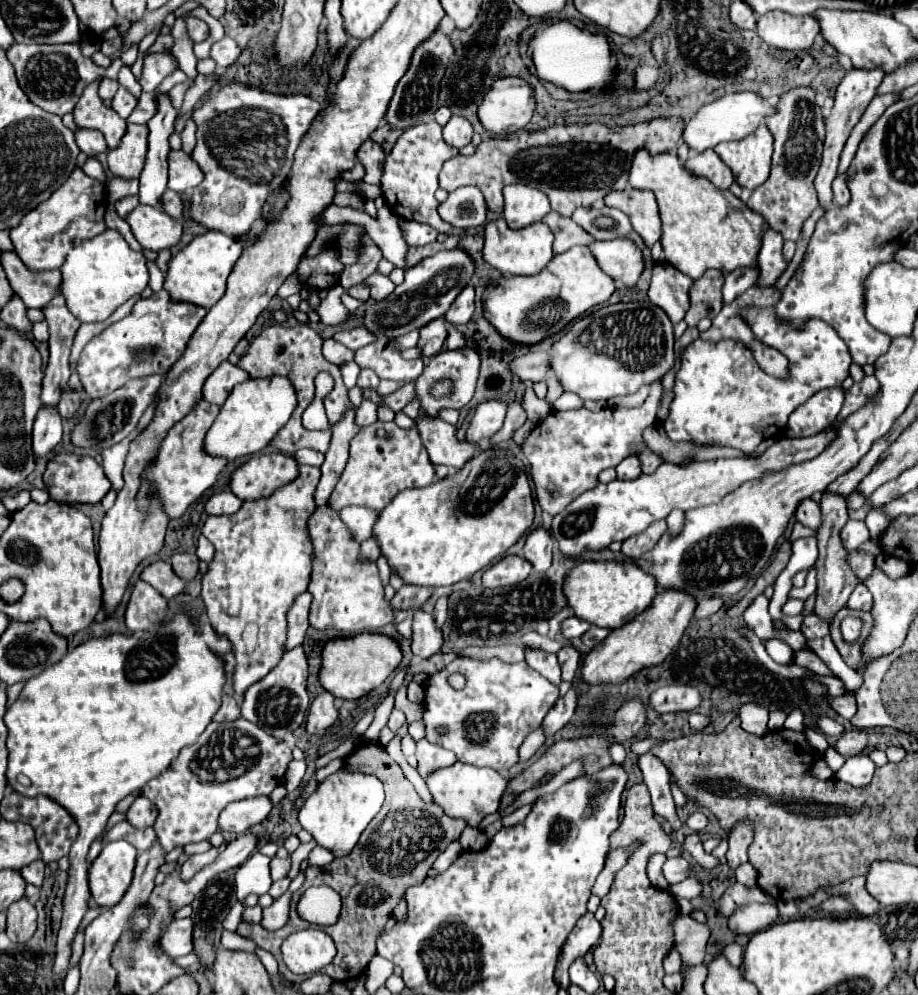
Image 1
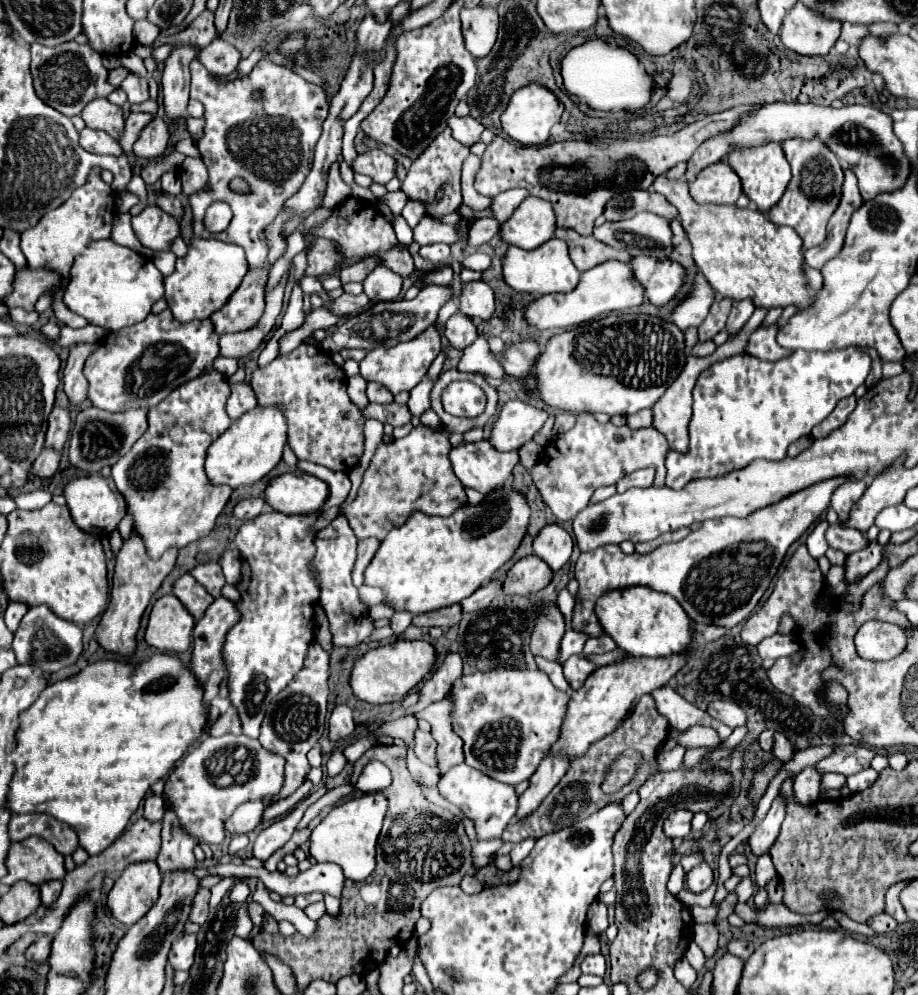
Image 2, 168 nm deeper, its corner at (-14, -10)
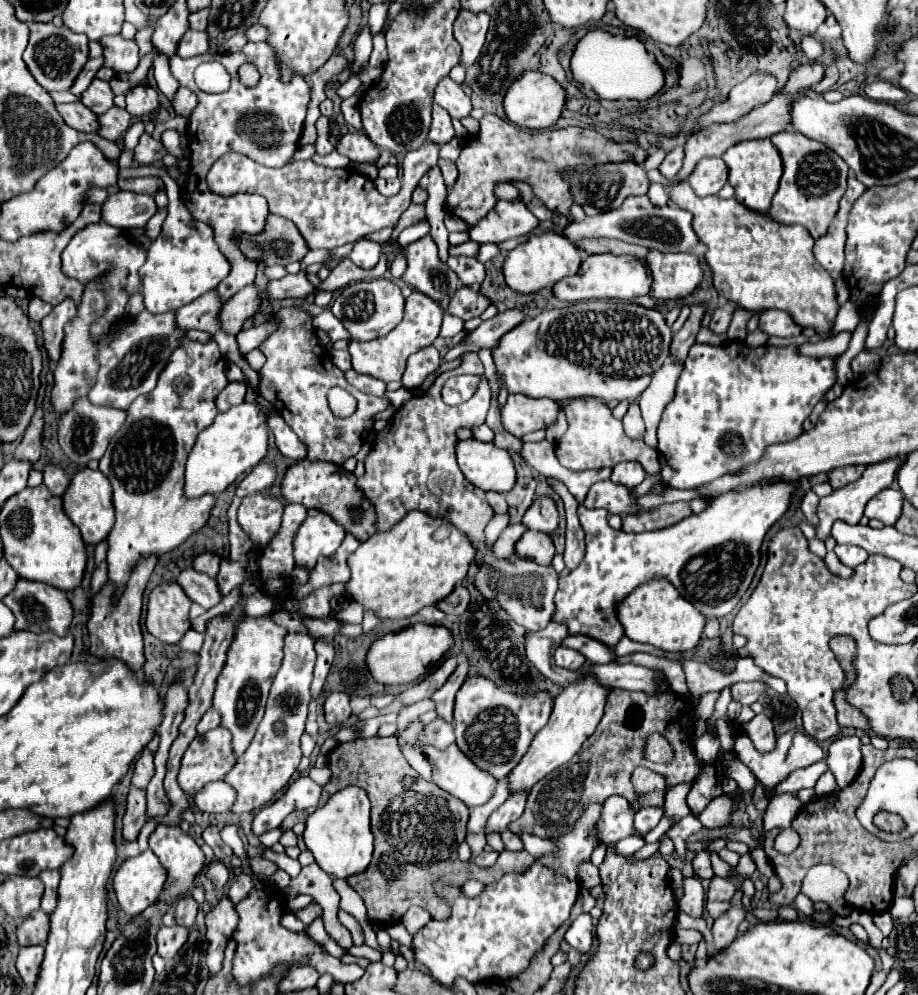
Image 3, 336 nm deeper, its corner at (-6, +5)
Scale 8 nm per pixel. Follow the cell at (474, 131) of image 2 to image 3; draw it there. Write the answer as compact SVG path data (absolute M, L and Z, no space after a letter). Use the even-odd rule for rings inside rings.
M444 77L440 81L440 85L436 85L434 101L438 105L442 105L450 113L450 117L454 117L454 119L462 119L462 117L470 115L470 111L472 111L470 97L464 93L462 85L452 81L450 77Z

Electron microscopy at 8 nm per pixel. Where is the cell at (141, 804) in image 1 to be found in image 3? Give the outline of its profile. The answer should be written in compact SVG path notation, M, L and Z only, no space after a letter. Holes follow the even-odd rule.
M142 751L142 755L138 757L136 765L134 765L134 777L132 777L132 785L146 789L152 775L154 775L154 755L150 751Z

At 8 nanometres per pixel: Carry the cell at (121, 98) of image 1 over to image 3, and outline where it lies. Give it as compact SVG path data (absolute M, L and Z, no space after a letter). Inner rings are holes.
M122 35L102 37L100 45L104 47L104 65L116 73L130 73L138 65L138 45L136 39L124 39Z

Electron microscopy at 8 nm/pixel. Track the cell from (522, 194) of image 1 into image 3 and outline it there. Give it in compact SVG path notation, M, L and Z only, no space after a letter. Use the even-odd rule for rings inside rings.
M498 201L482 221L470 227L468 233L476 243L502 243L506 239L526 235L538 225L540 221L522 201Z

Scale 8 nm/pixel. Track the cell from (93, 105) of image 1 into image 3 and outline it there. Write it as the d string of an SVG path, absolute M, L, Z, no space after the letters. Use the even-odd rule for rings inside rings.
M94 79L90 83L90 87L82 93L82 99L80 99L92 113L96 115L102 115L106 113L108 109L114 107L114 93L112 93L112 87L108 81L100 81L100 79Z

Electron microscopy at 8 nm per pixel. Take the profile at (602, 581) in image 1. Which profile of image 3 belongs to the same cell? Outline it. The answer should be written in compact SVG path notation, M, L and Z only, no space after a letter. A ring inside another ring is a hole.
M656 579L640 585L632 595L628 595L618 605L618 619L624 625L626 637L638 643L650 643L664 651L688 651L694 649L702 637L704 615L692 607L690 601L682 599L672 583L666 579Z

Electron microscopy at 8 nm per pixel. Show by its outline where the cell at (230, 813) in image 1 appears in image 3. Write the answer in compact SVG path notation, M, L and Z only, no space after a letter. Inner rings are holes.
M210 781L204 785L204 789L200 789L200 793L196 793L192 801L200 811L226 813L236 801L236 791L224 781Z

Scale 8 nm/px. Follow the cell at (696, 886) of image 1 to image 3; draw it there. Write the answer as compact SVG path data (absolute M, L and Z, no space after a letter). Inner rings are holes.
M852 735L852 737L840 737L838 741L834 741L828 749L828 769L834 773L836 783L840 789L848 787L858 771L860 771L860 763L862 763L862 753L860 753L860 737Z

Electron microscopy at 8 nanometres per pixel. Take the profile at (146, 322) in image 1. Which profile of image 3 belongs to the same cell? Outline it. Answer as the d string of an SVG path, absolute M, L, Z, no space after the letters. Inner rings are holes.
M142 311L138 317L126 319L118 339L112 341L112 345L100 345L100 371L94 387L88 393L90 403L126 411L136 397L150 393L156 387L160 369L168 363L168 357L180 345L180 337L184 337L184 331L176 329L174 313L152 315L148 311Z

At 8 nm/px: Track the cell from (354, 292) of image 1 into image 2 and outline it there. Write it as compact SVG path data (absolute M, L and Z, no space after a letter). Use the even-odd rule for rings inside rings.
M342 294L340 298L336 298L332 304L328 304L328 310L332 310L338 316L346 316L346 314L356 314L362 312L364 308L370 306L370 298L366 294L358 294L358 296L350 296L350 294Z

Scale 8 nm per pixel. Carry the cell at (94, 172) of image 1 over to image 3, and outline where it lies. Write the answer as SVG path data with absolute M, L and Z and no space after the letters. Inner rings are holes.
M140 120L134 121L123 137L124 147L133 150L138 144L139 138L144 131L145 128L143 123Z

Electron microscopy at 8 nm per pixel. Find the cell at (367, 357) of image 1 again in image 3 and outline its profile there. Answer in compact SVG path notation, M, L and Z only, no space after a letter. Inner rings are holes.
M412 291L412 295L406 299L406 305L404 305L404 319L398 327L394 327L388 335L384 337L378 337L378 339L372 339L372 341L352 341L350 343L350 355L352 355L352 369L358 371L358 373L364 373L364 375L370 375L370 377L376 377L376 379L382 379L382 381L400 381L402 379L402 373L404 373L404 367L406 367L406 359L432 345L434 339L438 337L440 333L440 325L442 325L442 309L438 303L430 301L426 295L418 293L418 291Z

